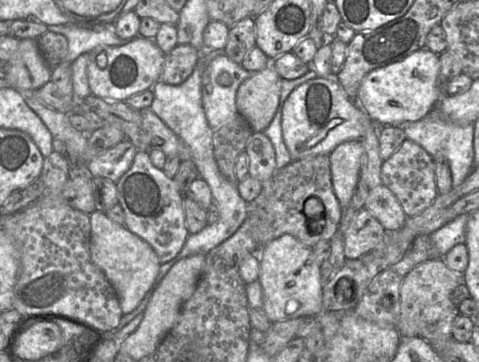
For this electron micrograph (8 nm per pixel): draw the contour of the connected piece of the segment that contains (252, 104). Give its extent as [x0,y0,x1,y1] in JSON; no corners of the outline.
[236,64,281,132]

